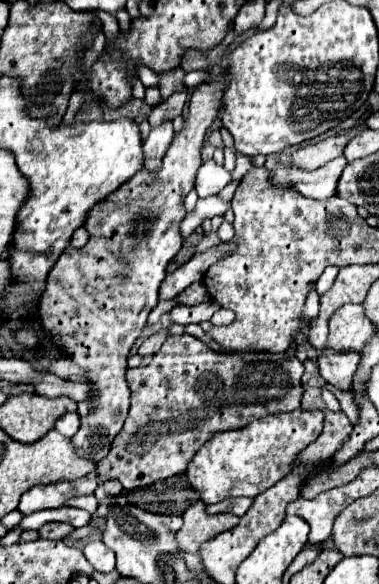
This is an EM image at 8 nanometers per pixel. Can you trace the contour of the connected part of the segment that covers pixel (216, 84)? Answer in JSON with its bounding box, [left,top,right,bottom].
[38,72,228,464]

